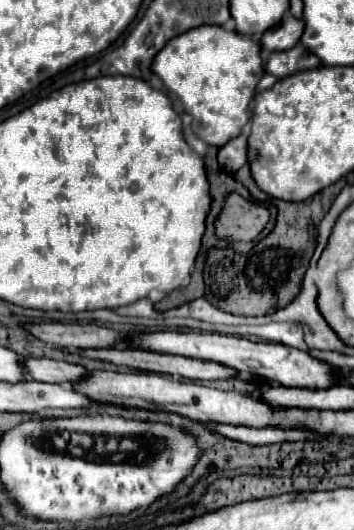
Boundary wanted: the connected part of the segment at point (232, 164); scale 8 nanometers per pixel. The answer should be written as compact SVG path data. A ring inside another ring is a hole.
M249 125L245 127L245 133L239 135L239 139L235 137L233 141L229 141L225 147L219 149L219 163L231 173L235 173L247 163L247 135L249 135Z

